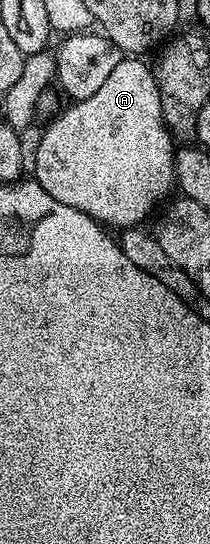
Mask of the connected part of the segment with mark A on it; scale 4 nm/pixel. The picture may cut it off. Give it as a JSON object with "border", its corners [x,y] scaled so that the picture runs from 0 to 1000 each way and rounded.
{"border":[[[581,107],[510,151],[490,151],[433,180],[333,189],[333,199],[295,197],[219,232],[176,265],[176,281],[148,287],[152,322],[262,371],[300,371],[300,379],[338,379],[467,412],[552,423],[686,414],[748,373],[805,351],[829,351],[843,329],[824,303],[833,257],[781,224],[733,127],[671,110],[686,108]]]}

